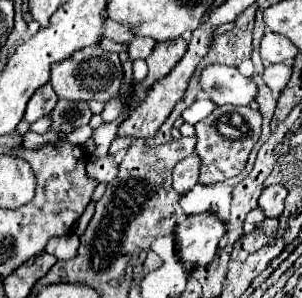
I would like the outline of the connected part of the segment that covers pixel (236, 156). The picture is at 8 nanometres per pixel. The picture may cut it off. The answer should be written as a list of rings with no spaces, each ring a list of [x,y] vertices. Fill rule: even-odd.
[[[217,107],[213,115],[203,119],[197,129],[197,155],[201,157],[201,173],[199,173],[199,183],[201,185],[215,185],[225,179],[231,179],[239,175],[245,165],[247,157],[261,137],[261,121],[263,117],[259,115],[257,109],[251,107]]]

